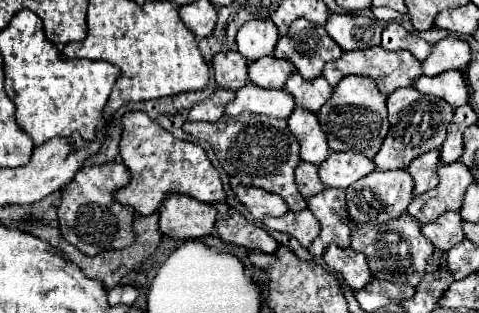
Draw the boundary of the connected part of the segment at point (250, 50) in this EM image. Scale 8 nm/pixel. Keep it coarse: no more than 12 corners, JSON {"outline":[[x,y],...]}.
{"outline":[[271,19],[245,23],[237,51],[251,63],[273,55],[279,31]]}

